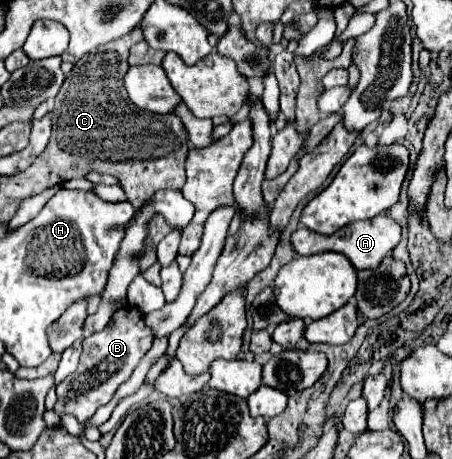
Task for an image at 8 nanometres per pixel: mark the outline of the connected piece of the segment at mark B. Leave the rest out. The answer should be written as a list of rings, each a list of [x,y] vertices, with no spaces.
[[[124,305],[114,313],[104,331],[84,339],[84,351],[80,355],[78,369],[56,385],[58,403],[54,411],[58,415],[62,411],[72,413],[80,423],[84,423],[88,417],[94,415],[94,411],[100,405],[106,405],[112,399],[116,389],[132,375],[132,371],[136,369],[136,365],[150,347],[152,347],[152,331],[150,327],[146,327],[144,315],[138,309]]]

